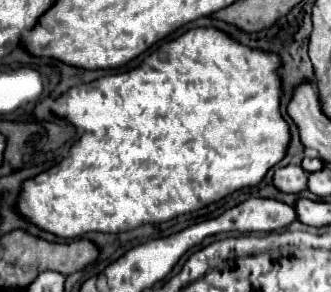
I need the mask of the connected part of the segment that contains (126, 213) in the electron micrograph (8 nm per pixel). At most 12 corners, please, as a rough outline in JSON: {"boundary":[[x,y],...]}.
{"boundary":[[216,27],[76,85],[24,181],[58,237],[122,233],[284,159],[282,57]]}

